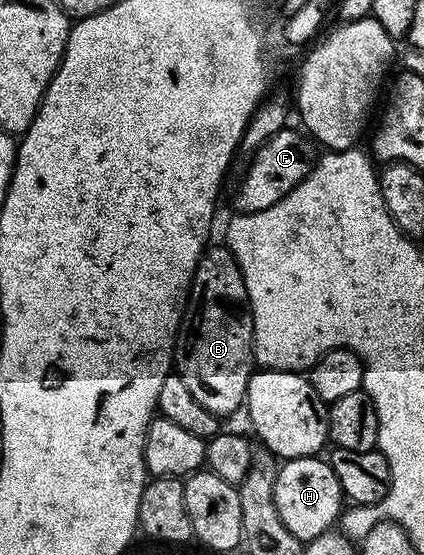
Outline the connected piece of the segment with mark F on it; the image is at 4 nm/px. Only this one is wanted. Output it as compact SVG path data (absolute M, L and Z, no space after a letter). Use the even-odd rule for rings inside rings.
M287 126L280 129L264 146L253 153L250 169L246 177L238 184L234 192L234 204L239 213L268 210L268 206L276 206L280 198L284 198L314 168L316 144L309 135L303 134L297 127Z

